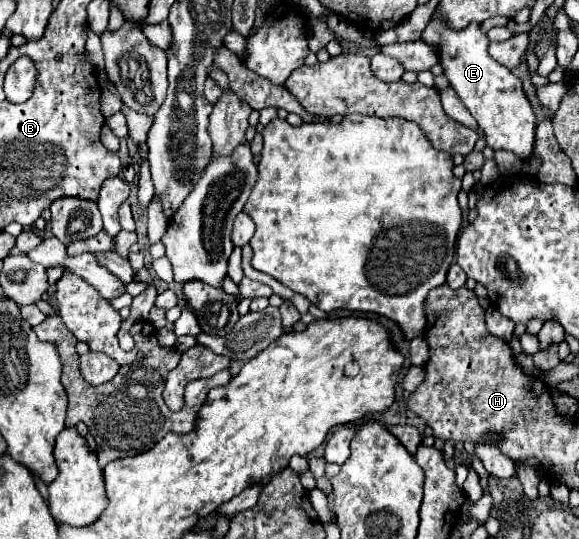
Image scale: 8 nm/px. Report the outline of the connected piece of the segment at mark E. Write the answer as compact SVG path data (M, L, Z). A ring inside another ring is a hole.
M439 17L429 21L425 31L421 33L421 39L431 47L439 47L439 65L443 67L449 85L455 89L463 105L477 119L481 131L487 137L487 145L493 151L509 149L517 157L527 159L533 151L535 141L535 113L523 93L521 81L487 53L489 39L481 31L481 25L473 23L457 31L449 29L449 25L445 25L445 21L441 21Z

